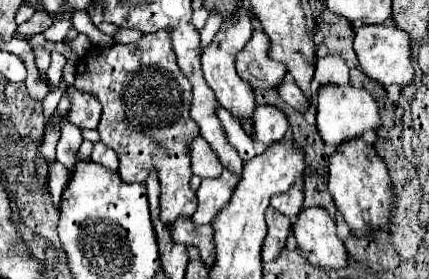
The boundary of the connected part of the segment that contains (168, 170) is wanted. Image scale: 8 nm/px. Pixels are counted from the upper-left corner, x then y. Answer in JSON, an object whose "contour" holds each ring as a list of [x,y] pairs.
{"contour":[[[161,29],[149,35],[143,35],[133,45],[111,45],[109,49],[103,47],[89,47],[87,53],[77,63],[77,77],[73,83],[77,89],[97,95],[97,99],[103,105],[103,115],[99,121],[99,135],[105,145],[117,151],[119,155],[119,177],[127,183],[143,183],[149,169],[155,167],[159,173],[161,183],[161,221],[165,225],[171,225],[179,215],[191,217],[197,207],[197,195],[191,191],[189,181],[193,177],[191,171],[191,141],[201,135],[197,131],[197,123],[193,123],[189,115],[189,107],[193,101],[191,95],[191,83],[181,75],[177,67],[177,57],[171,49],[169,31]]]}

